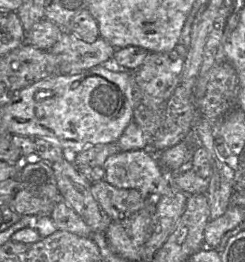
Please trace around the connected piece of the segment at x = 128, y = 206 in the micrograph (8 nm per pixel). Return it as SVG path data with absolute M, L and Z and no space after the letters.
M104 179L91 184L90 190L103 213L111 221L122 221L142 209L148 198L136 189L116 188Z

